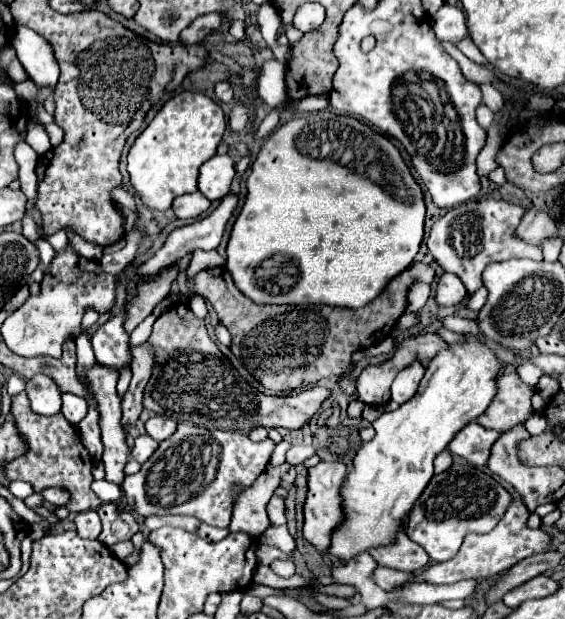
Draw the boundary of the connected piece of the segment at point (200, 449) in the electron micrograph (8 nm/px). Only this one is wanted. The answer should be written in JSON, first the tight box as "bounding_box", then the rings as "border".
{"bounding_box":[121,422,275,528],"border":[[[181,422],[177,426],[177,432],[159,444],[155,454],[141,466],[141,470],[137,474],[131,474],[125,478],[121,488],[123,488],[123,494],[129,502],[129,506],[141,516],[189,514],[189,516],[199,518],[205,524],[227,528],[231,522],[231,510],[233,510],[233,500],[237,496],[237,486],[249,488],[255,482],[255,478],[267,468],[273,448],[275,448],[275,444],[271,440],[251,442],[245,434],[239,434],[239,432],[207,430],[207,428],[199,428],[199,426]]]}

